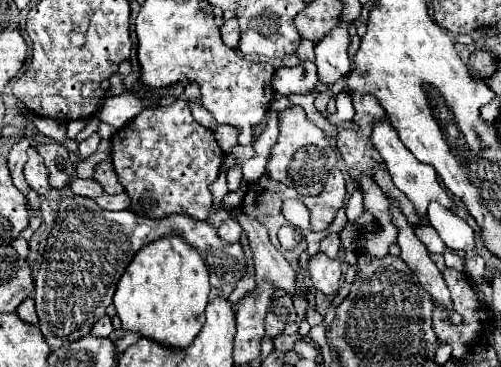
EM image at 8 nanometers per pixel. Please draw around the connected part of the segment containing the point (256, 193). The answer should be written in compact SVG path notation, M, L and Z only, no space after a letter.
M261 175L259 181L255 181L243 197L245 213L249 213L249 217L261 221L267 227L269 237L279 251L283 251L279 245L279 239L277 239L279 227L289 225L289 221L281 213L283 201L287 201L287 199L303 201L303 195L297 193L289 185L281 185L273 179L269 179L267 175Z

